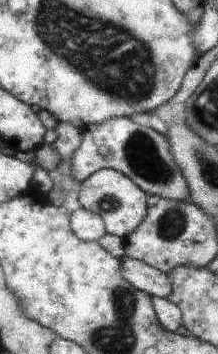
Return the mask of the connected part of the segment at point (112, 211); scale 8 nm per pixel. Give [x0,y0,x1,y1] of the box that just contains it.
[79,168,149,239]

